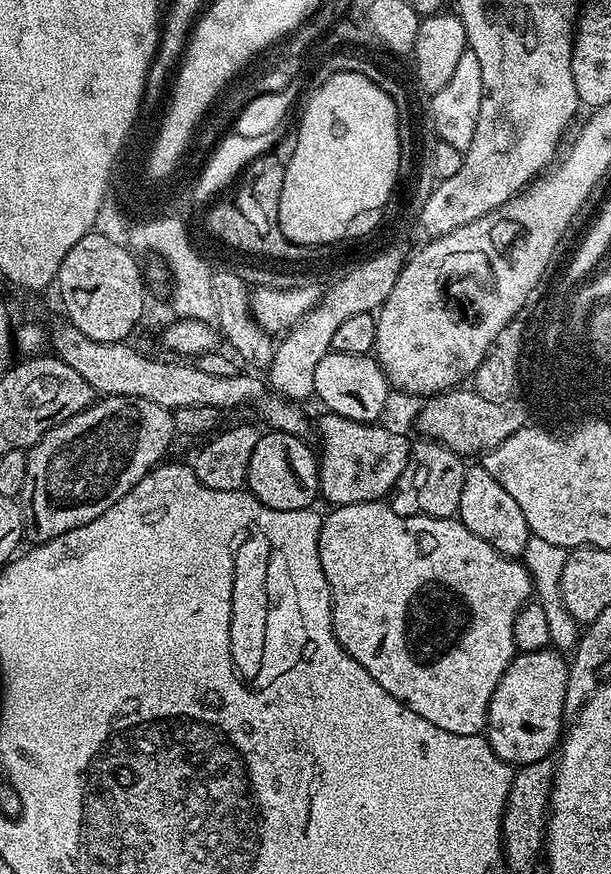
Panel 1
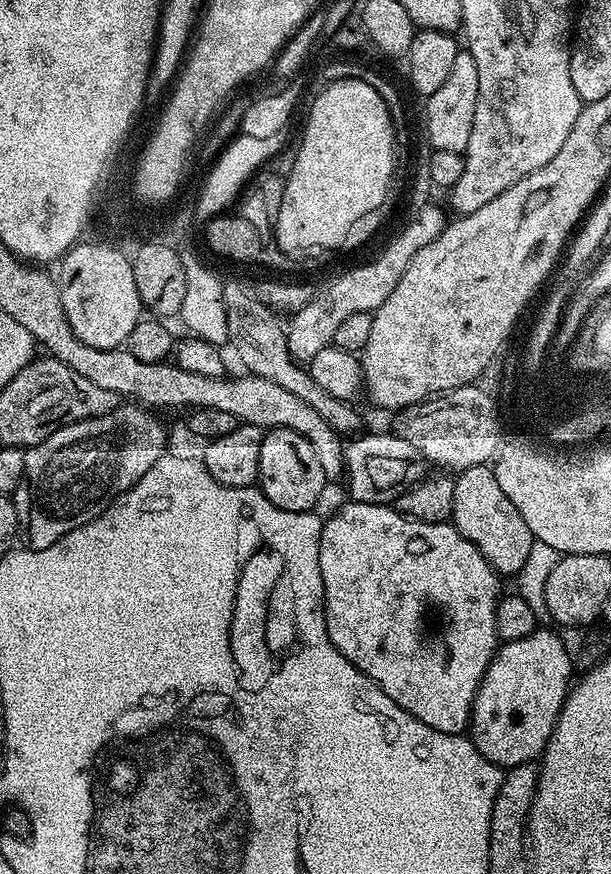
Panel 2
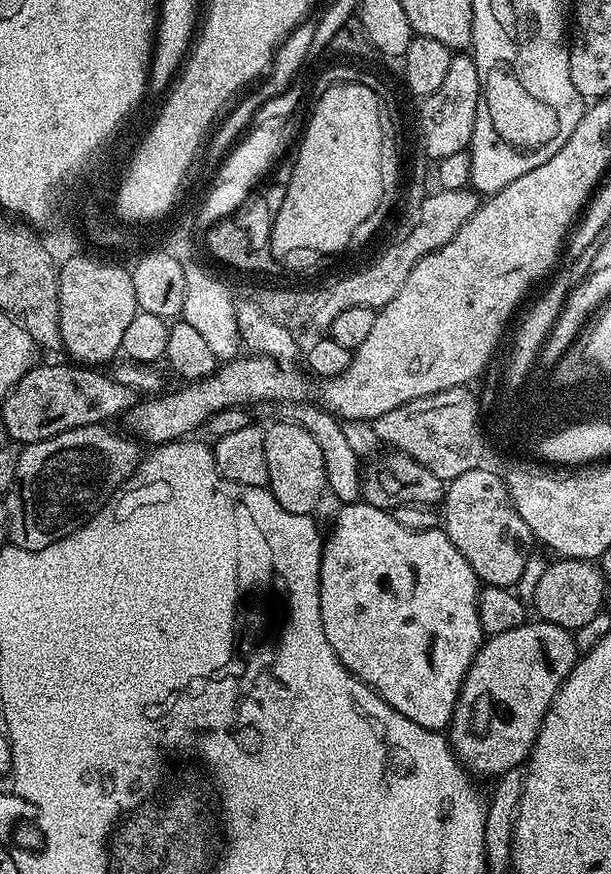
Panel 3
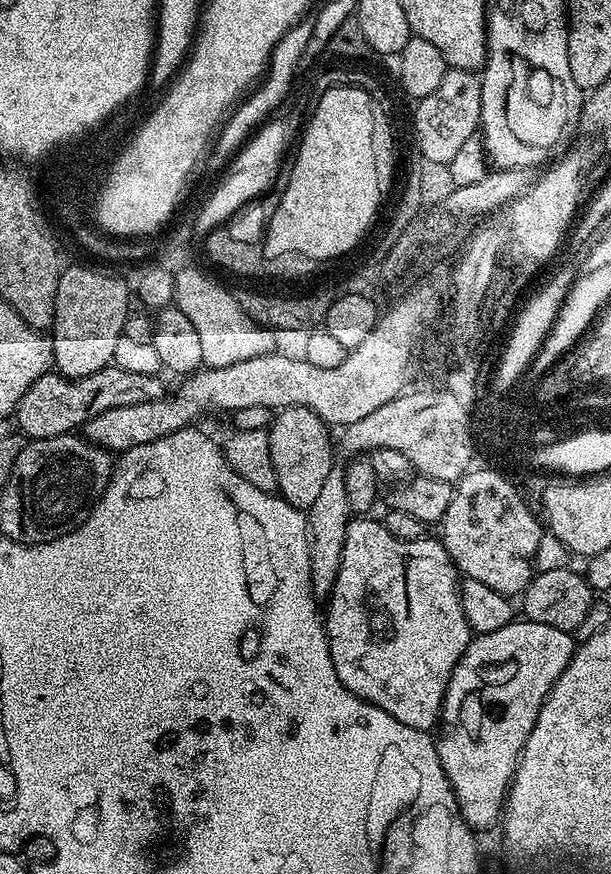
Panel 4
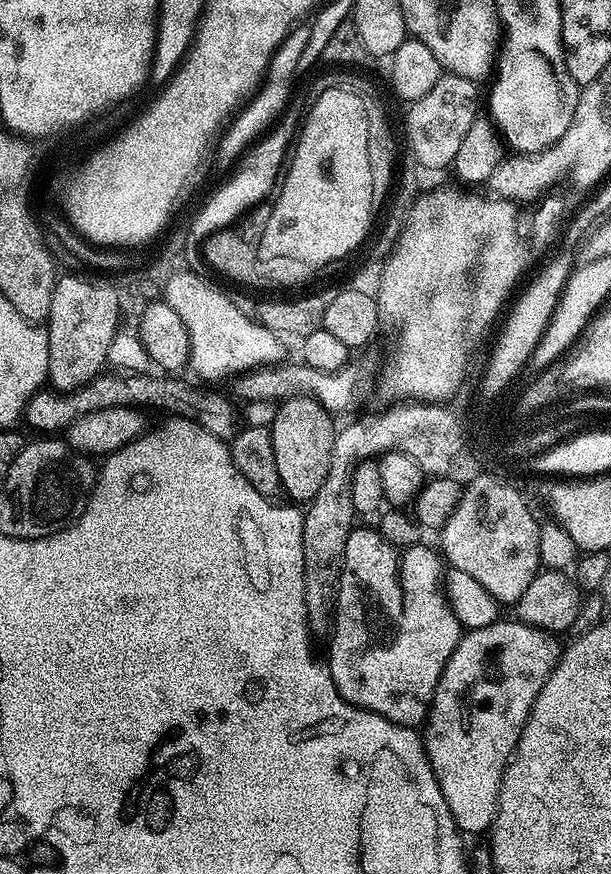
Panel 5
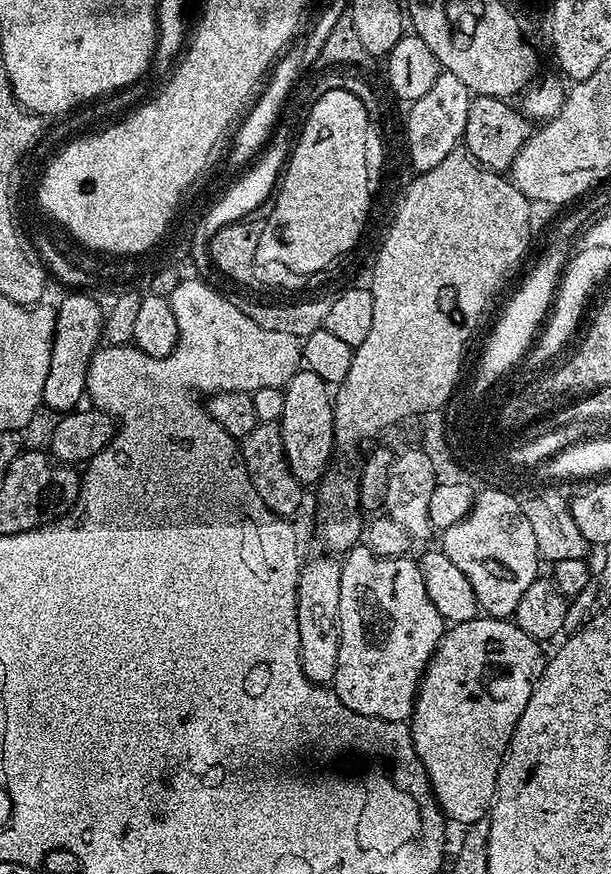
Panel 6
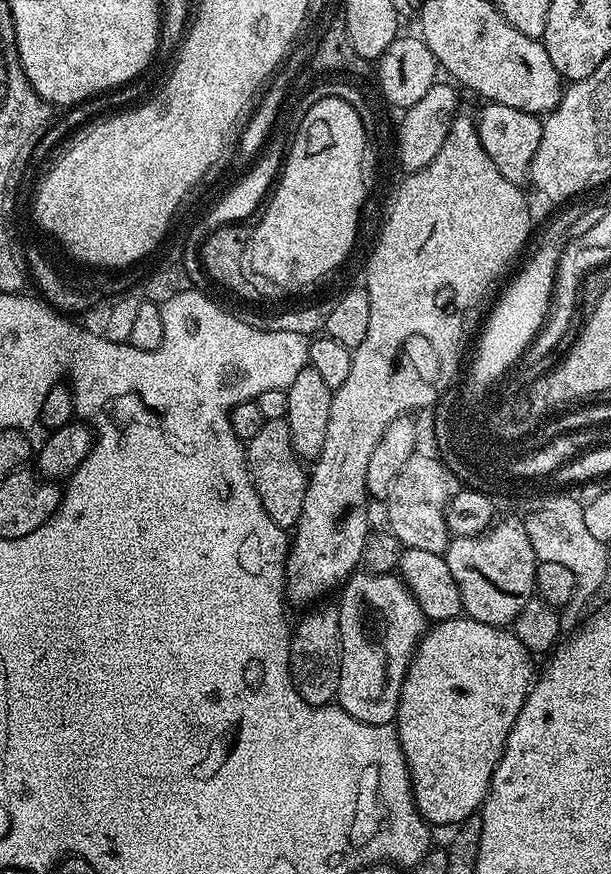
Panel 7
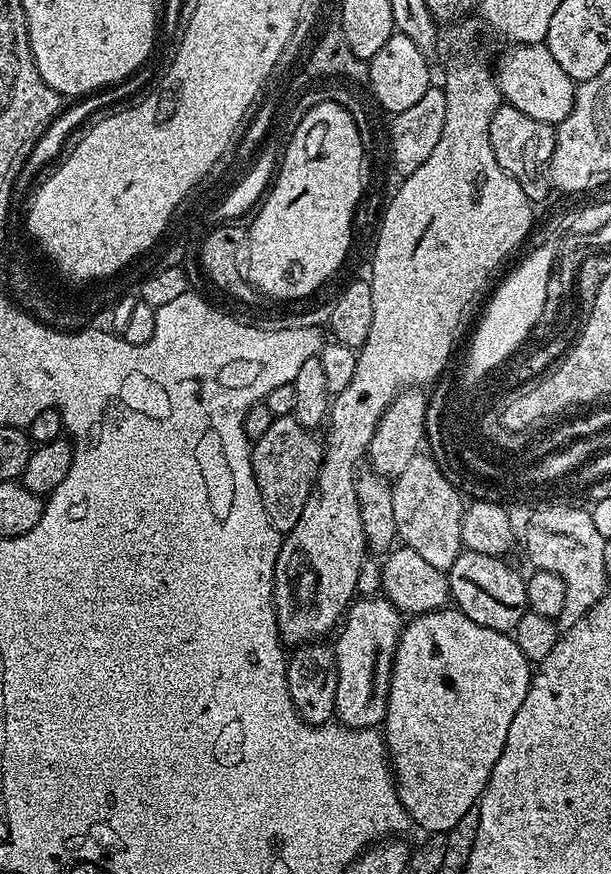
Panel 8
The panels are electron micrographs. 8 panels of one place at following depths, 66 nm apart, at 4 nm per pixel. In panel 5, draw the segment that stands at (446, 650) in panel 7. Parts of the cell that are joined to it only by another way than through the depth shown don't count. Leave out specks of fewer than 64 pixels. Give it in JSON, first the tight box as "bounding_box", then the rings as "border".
{"bounding_box":[422,619,562,833],"border":[[[497,619],[496,623],[490,626],[482,626],[465,631],[460,637],[458,646],[454,650],[454,654],[450,654],[450,658],[446,662],[446,666],[440,675],[440,681],[436,687],[436,693],[432,695],[432,706],[428,709],[428,718],[422,728],[422,739],[424,741],[424,749],[428,755],[430,766],[436,775],[436,781],[440,783],[442,790],[442,798],[446,798],[446,806],[450,806],[450,814],[456,820],[457,829],[461,833],[467,832],[484,832],[487,833],[492,827],[493,820],[496,819],[496,803],[500,797],[500,784],[504,780],[504,769],[508,767],[509,760],[512,759],[512,753],[516,751],[516,743],[522,734],[522,730],[528,721],[530,710],[534,706],[534,702],[538,698],[538,694],[542,690],[542,686],[546,682],[546,678],[550,678],[550,674],[554,670],[554,666],[560,660],[562,644],[559,644],[557,637],[550,632],[544,632],[540,628],[531,628],[529,624],[522,624],[515,619],[504,620]]]}

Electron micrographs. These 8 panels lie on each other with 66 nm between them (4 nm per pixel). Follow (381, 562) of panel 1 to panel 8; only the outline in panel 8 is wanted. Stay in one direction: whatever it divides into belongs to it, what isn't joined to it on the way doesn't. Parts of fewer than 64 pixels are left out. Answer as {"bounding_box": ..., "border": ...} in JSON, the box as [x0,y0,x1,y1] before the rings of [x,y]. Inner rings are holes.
{"bounding_box":[334,594,402,728],"border":[[[368,594],[353,599],[343,617],[340,637],[334,643],[338,670],[335,719],[347,728],[376,728],[383,725],[388,709],[392,663],[401,631],[402,613],[389,600],[385,600],[383,595]],[[379,668],[380,680],[376,680]]]}

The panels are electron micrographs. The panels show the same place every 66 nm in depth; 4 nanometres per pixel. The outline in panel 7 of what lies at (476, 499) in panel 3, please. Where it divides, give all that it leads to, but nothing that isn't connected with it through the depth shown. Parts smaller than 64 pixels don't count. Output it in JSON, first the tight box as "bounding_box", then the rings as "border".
{"bounding_box":[442,519,537,626],"border":[[[497,519],[492,527],[486,532],[480,533],[479,536],[456,536],[449,539],[448,548],[442,553],[446,566],[450,566],[450,574],[454,574],[454,582],[458,582],[458,590],[460,591],[460,607],[466,613],[469,620],[477,620],[478,622],[486,622],[497,626],[511,625],[516,619],[516,615],[522,610],[522,606],[526,606],[528,600],[533,599],[536,590],[536,566],[537,559],[533,546],[531,546],[530,538],[527,537],[527,530],[524,529],[523,523],[519,519],[503,520]]]}

